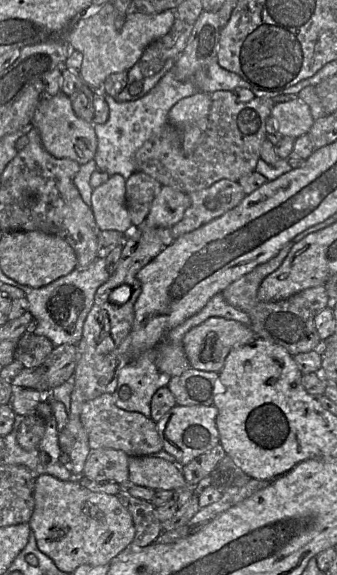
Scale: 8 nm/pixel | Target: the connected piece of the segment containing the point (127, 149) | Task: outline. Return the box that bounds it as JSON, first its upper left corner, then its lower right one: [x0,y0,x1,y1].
[93,69,201,180]

